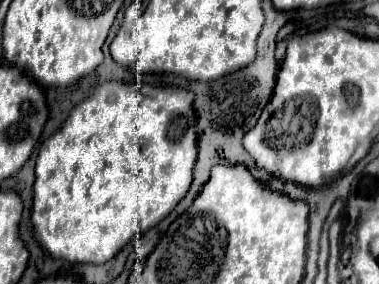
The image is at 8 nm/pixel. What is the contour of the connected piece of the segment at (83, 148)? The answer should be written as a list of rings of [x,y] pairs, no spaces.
[[[118,81],[100,85],[70,111],[64,125],[40,149],[30,215],[34,239],[52,257],[70,263],[110,261],[134,235],[158,225],[182,201],[192,185],[196,155],[196,113],[190,91]]]

